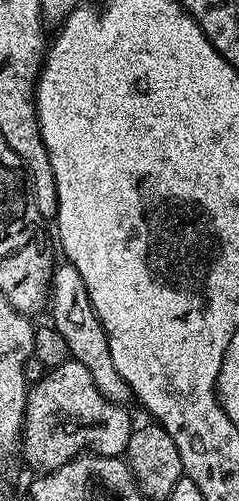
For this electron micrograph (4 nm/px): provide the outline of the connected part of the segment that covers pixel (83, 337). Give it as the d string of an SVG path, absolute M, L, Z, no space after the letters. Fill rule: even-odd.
M62 263L54 270L54 277L50 281L49 313L51 319L54 320L51 321L52 327L60 331L60 335L64 335L64 343L68 343L71 358L84 363L84 367L88 367L88 375L92 375L96 387L100 387L100 391L109 401L115 401L118 405L126 405L132 397L130 388L128 383L124 383L120 371L116 371L112 363L104 327L94 313L84 279L80 279L80 271L76 271L76 267L72 264Z

